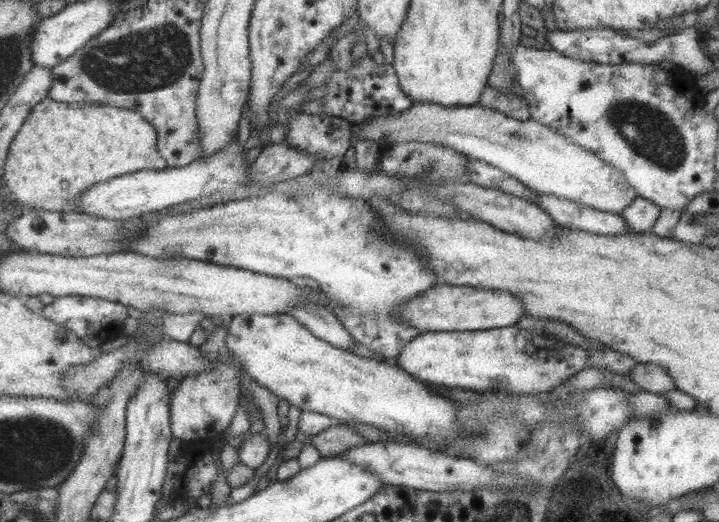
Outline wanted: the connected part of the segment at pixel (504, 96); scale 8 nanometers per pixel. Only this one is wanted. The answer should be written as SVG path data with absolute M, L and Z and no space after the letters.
M485 85L483 93L479 95L480 106L495 108L501 111L505 116L514 118L515 120L529 119L529 111L527 103L522 96L515 95L512 91L507 93L499 93L497 89Z

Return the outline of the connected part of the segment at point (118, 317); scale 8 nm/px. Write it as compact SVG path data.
M69 295L61 298L54 297L50 304L43 305L40 314L41 317L52 320L64 329L75 333L89 348L105 349L107 341L123 334L123 322L127 318L127 307L121 303L101 298Z

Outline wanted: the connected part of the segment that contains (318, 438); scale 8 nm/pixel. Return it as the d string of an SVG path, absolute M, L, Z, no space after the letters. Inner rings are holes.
M341 424L331 426L318 434L311 435L309 439L318 454L323 457L336 456L339 452L343 452L349 447L366 444L362 436L356 434L348 426L341 426Z

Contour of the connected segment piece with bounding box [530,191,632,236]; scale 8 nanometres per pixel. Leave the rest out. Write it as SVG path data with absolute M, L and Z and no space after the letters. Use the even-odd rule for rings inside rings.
M533 192L531 201L545 211L557 225L575 230L585 230L589 234L619 236L632 232L620 213L601 212L569 200Z

